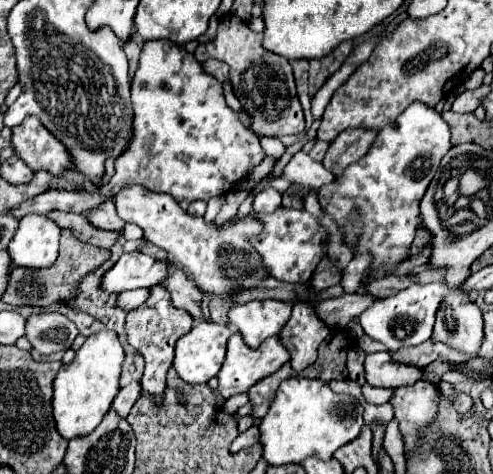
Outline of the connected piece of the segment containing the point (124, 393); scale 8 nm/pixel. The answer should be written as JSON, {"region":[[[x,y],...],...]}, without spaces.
{"region":[[[133,382],[131,386],[125,386],[119,390],[119,394],[115,396],[115,400],[111,404],[111,410],[115,410],[121,418],[127,418],[129,410],[137,402],[137,398],[139,398],[139,382]]]}

